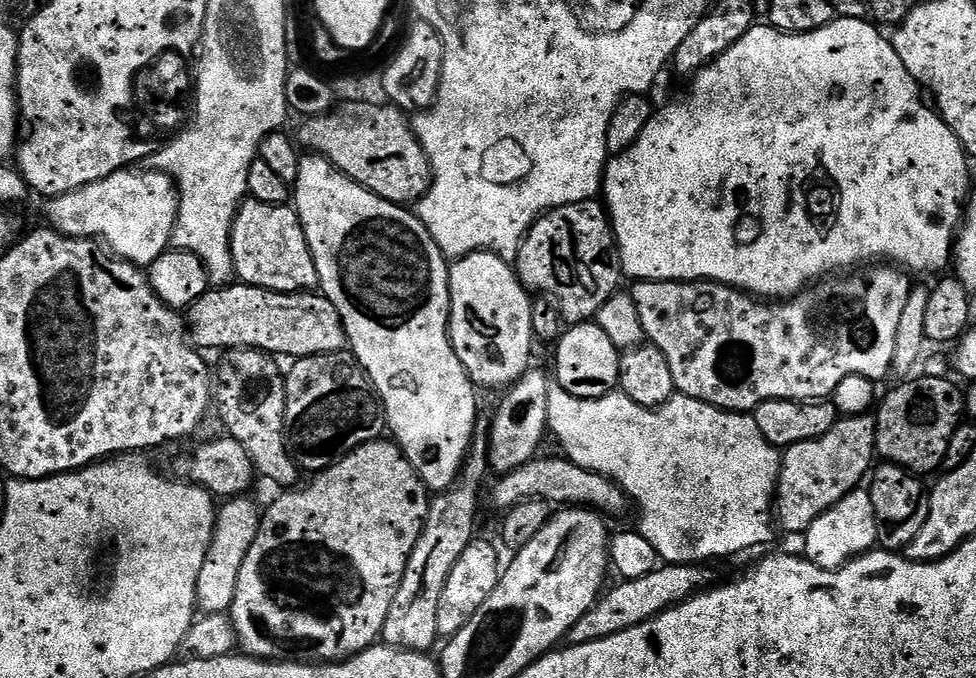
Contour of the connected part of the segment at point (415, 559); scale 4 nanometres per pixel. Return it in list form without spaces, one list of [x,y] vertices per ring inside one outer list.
[[[477,419],[472,445],[456,480],[445,492],[431,497],[424,529],[406,562],[406,574],[398,586],[398,594],[394,594],[394,602],[390,602],[390,614],[386,614],[383,643],[423,653],[432,650],[428,648],[438,643],[438,602],[442,599],[442,589],[446,587],[446,578],[450,578],[450,570],[454,570],[454,562],[462,558],[462,550],[466,550],[477,535],[476,511],[480,508],[480,487],[490,476],[489,427],[487,419]]]

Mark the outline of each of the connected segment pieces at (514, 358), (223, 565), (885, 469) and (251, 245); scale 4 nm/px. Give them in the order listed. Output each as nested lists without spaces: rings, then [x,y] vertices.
[[[472,252],[469,256],[459,257],[459,259],[449,267],[448,289],[450,290],[450,302],[452,303],[450,306],[450,318],[448,319],[448,339],[452,341],[452,349],[458,354],[462,366],[468,371],[468,375],[472,377],[473,385],[481,386],[480,384],[485,384],[488,388],[500,388],[503,384],[506,384],[505,386],[514,385],[533,363],[532,346],[534,347],[531,330],[533,297],[530,295],[528,289],[521,284],[519,278],[517,278],[515,267],[513,267],[509,261],[494,255],[492,252]]]
[[[228,498],[219,505],[216,514],[216,531],[212,533],[212,541],[206,550],[206,562],[198,574],[196,602],[201,613],[227,613],[234,602],[234,590],[238,590],[238,570],[242,570],[242,562],[246,562],[246,553],[254,546],[254,538],[258,538],[261,509],[256,509],[252,498]]]
[[[880,462],[871,469],[866,491],[870,494],[870,502],[874,502],[874,518],[878,522],[876,543],[881,549],[899,553],[907,544],[912,544],[918,530],[922,530],[922,522],[927,518],[929,489],[924,488],[920,480],[923,479],[917,473],[897,464]]]
[[[245,199],[232,223],[232,267],[243,283],[270,291],[315,293],[320,287],[306,234],[292,206]]]

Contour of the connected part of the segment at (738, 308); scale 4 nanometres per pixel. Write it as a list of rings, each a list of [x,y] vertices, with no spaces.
[[[880,262],[875,266],[857,267],[847,274],[832,274],[821,278],[797,296],[784,298],[779,302],[765,302],[747,292],[741,292],[739,288],[732,288],[729,284],[716,284],[713,280],[638,280],[631,285],[630,291],[634,306],[638,306],[638,318],[642,318],[642,330],[647,343],[666,354],[677,393],[713,404],[715,408],[723,408],[726,412],[748,414],[767,400],[827,400],[848,376],[861,376],[873,382],[880,382],[884,375],[887,377],[892,370],[898,321],[902,318],[902,310],[906,310],[906,302],[914,287],[913,281],[910,282],[907,278],[909,279],[899,267]]]

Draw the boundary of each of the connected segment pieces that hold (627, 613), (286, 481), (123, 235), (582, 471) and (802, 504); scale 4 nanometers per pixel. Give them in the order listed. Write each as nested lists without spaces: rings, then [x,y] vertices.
[[[664,564],[657,566],[650,574],[646,574],[646,578],[625,580],[617,583],[617,588],[610,589],[611,587],[609,587],[596,601],[596,605],[590,610],[586,610],[586,614],[582,614],[582,618],[578,618],[578,622],[574,622],[574,626],[568,631],[566,637],[567,643],[573,645],[598,642],[602,638],[613,636],[622,630],[630,630],[642,622],[652,619],[660,612],[665,612],[667,608],[681,604],[683,600],[695,596],[709,583],[706,569],[707,567],[699,564]]]
[[[234,348],[219,358],[220,372],[218,368],[214,376],[214,408],[220,411],[223,431],[242,442],[261,477],[281,484],[281,489],[295,489],[301,483],[302,472],[292,461],[288,434],[284,431],[286,376],[276,365],[277,357],[256,348]]]
[[[121,170],[70,194],[51,197],[47,201],[47,227],[64,236],[99,238],[121,260],[137,266],[154,263],[172,244],[180,197],[176,183],[166,173],[136,171],[140,170]]]
[[[537,455],[512,473],[501,475],[492,488],[492,504],[501,510],[513,508],[523,500],[542,500],[549,506],[587,506],[605,517],[620,516],[630,508],[629,497],[615,480],[578,466],[563,455]]]
[[[845,415],[837,419],[836,424],[827,432],[813,440],[798,442],[794,446],[783,449],[780,458],[780,477],[776,482],[774,497],[774,516],[779,527],[788,532],[803,534],[812,523],[830,506],[834,506],[846,494],[857,491],[865,483],[870,469],[873,467],[876,450],[876,422],[871,415]]]

